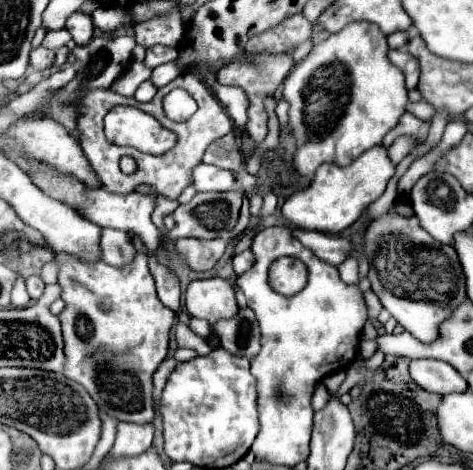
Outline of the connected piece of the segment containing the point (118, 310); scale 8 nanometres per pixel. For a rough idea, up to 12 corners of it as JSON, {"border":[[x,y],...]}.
{"border":[[57,253],[63,375],[107,415],[153,423],[177,317],[149,259]]}

